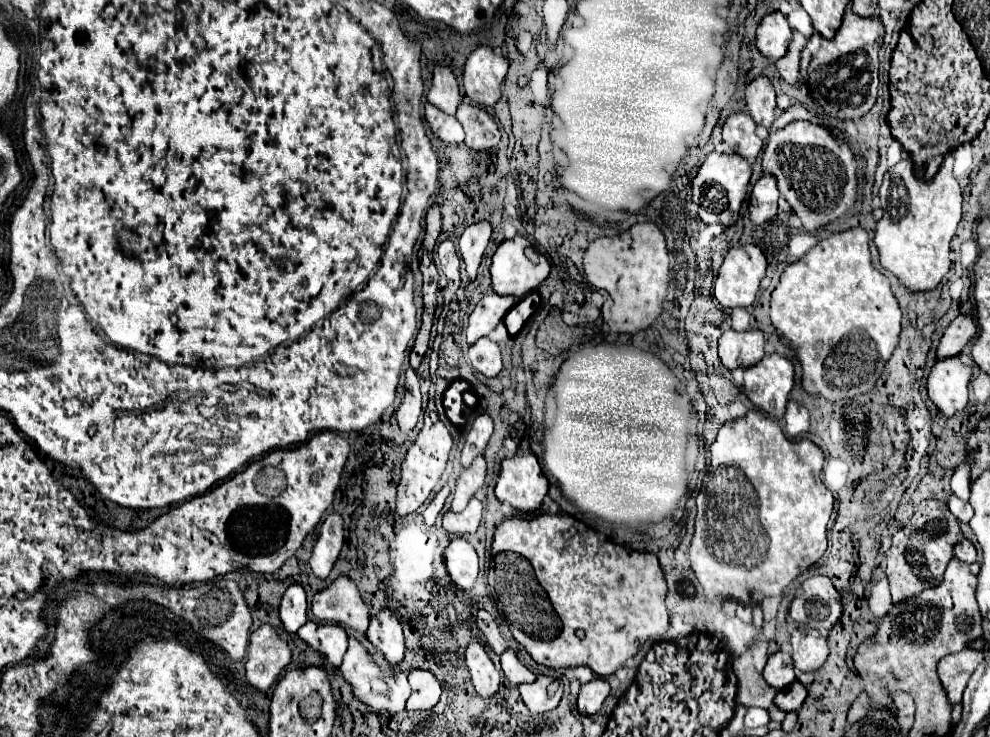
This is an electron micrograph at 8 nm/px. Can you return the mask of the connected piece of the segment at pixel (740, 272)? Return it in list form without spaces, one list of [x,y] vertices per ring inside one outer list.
[[[754,244],[734,246],[726,252],[714,282],[714,296],[722,308],[750,306],[766,274],[766,256]]]

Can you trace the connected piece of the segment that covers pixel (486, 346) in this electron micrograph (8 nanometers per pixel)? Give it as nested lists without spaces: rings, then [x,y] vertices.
[[[488,336],[476,340],[470,350],[468,356],[472,360],[472,366],[482,372],[484,376],[496,376],[502,370],[502,358],[500,358],[500,346],[496,342],[492,342]]]

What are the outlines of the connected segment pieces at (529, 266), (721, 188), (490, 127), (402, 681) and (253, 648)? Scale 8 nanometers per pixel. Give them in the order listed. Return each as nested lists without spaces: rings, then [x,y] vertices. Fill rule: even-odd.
[[[520,234],[512,240],[504,240],[498,246],[490,266],[492,288],[496,294],[510,294],[522,298],[530,290],[534,290],[542,280],[546,280],[550,272],[546,256],[538,254],[538,260],[534,262],[528,246],[528,238]]]
[[[710,152],[702,166],[698,168],[694,180],[692,180],[692,200],[698,204],[698,214],[704,224],[724,224],[730,226],[738,220],[740,206],[746,198],[746,188],[752,176],[752,168],[746,160],[742,160],[738,154],[718,154]]]
[[[462,102],[456,112],[458,122],[466,132],[466,146],[472,150],[488,150],[500,142],[500,128],[496,120],[480,106]]]
[[[350,636],[350,646],[344,654],[344,662],[342,662],[340,670],[342,670],[342,676],[352,684],[354,694],[358,696],[358,700],[368,704],[374,712],[396,714],[396,712],[404,710],[406,698],[410,696],[410,686],[408,686],[408,680],[406,680],[406,672],[396,668],[396,666],[380,668],[376,664],[374,656],[354,636]]]
[[[262,624],[252,632],[248,644],[246,678],[258,690],[268,690],[282,668],[290,662],[292,650],[276,632],[274,626]]]

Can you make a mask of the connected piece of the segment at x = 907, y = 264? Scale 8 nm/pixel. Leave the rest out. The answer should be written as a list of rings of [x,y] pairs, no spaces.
[[[910,156],[888,170],[880,186],[884,216],[878,220],[874,242],[880,252],[880,264],[888,268],[908,290],[934,290],[950,270],[950,240],[962,214],[962,190],[952,174],[954,156],[944,156],[942,168],[930,182],[914,176]]]

